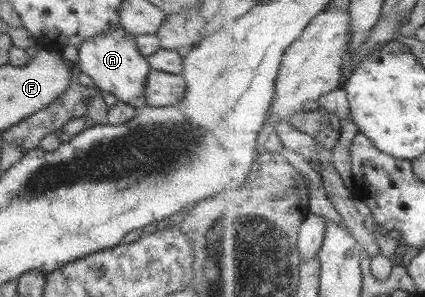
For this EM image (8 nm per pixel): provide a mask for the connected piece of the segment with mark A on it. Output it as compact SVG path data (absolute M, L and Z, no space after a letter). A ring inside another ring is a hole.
M121 27L108 33L100 33L85 41L78 49L78 68L92 79L95 88L116 97L120 103L140 110L146 105L145 83L150 68L148 62L138 53L134 35L125 32Z

